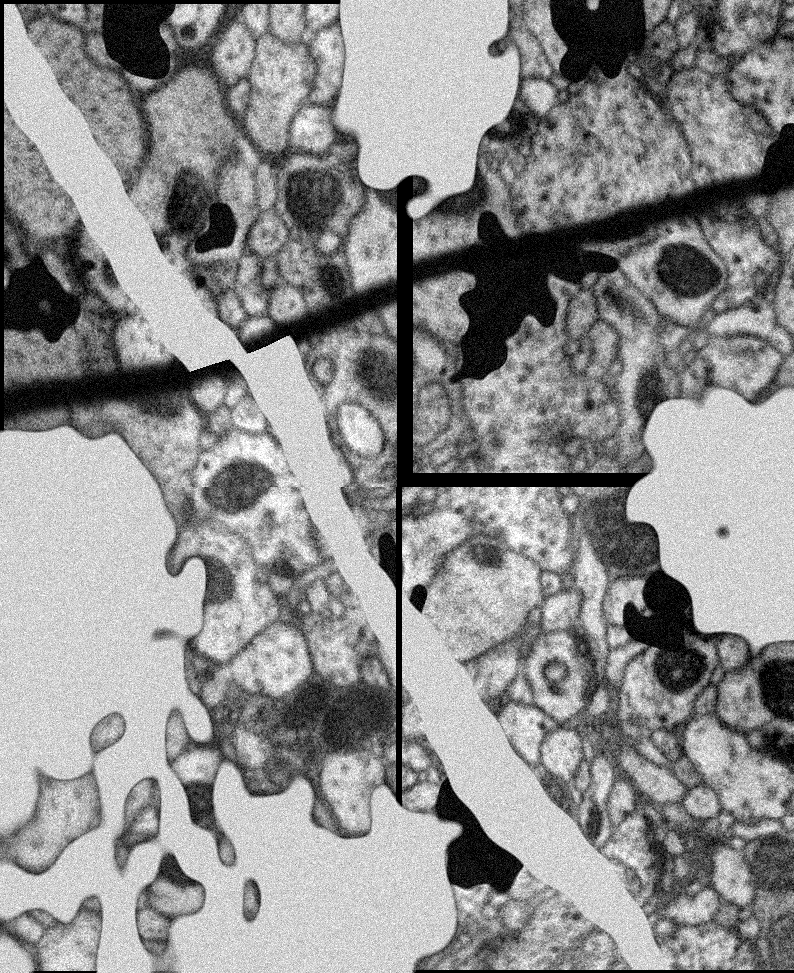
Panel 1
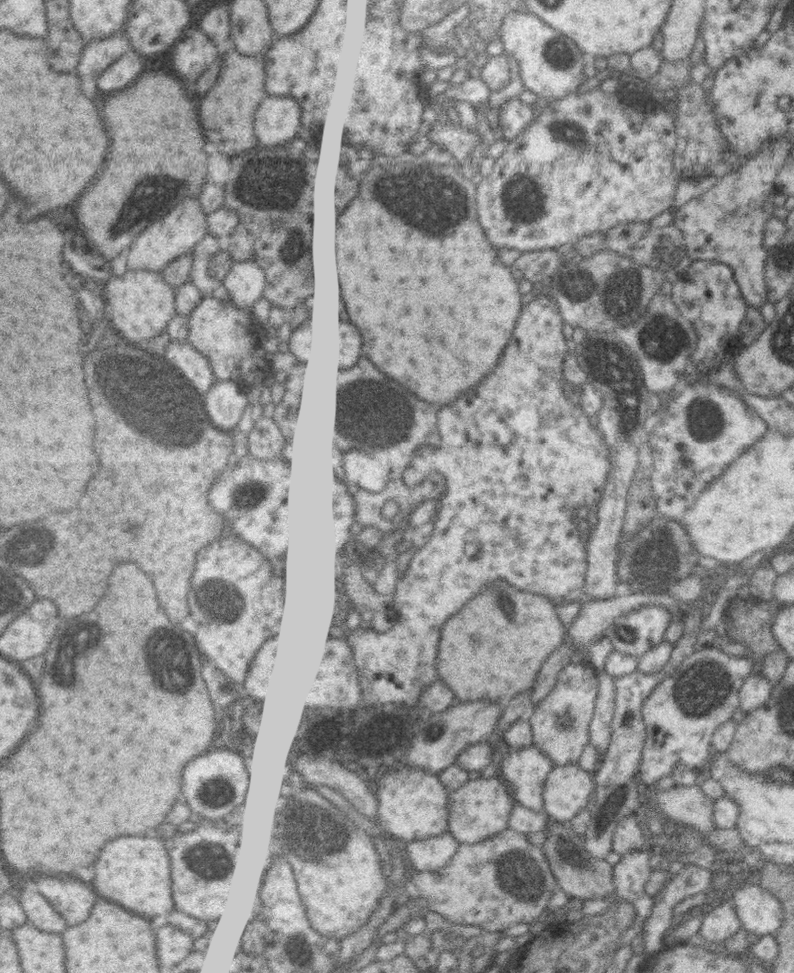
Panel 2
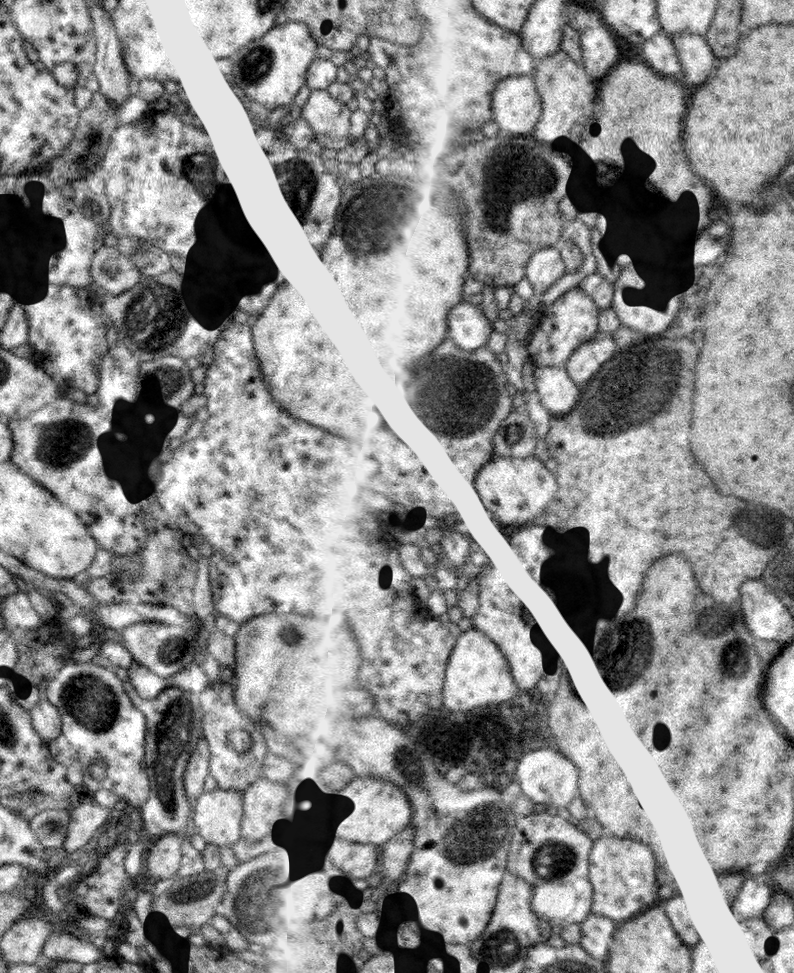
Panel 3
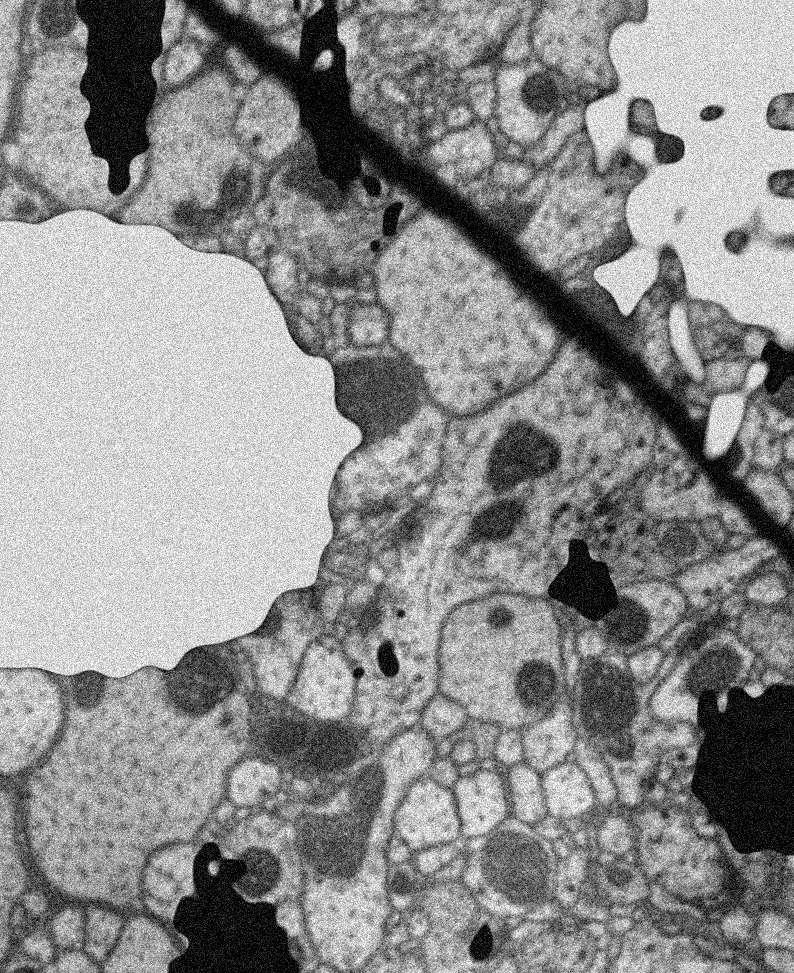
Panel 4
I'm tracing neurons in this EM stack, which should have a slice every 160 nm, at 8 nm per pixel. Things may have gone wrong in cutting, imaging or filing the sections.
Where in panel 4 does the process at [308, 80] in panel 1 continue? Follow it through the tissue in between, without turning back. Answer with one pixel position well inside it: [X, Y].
[267, 118]

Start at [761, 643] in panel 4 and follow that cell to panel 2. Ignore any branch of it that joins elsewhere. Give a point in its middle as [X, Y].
[748, 622]

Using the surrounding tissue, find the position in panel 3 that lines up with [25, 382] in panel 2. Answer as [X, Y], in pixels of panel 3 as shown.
[771, 364]

